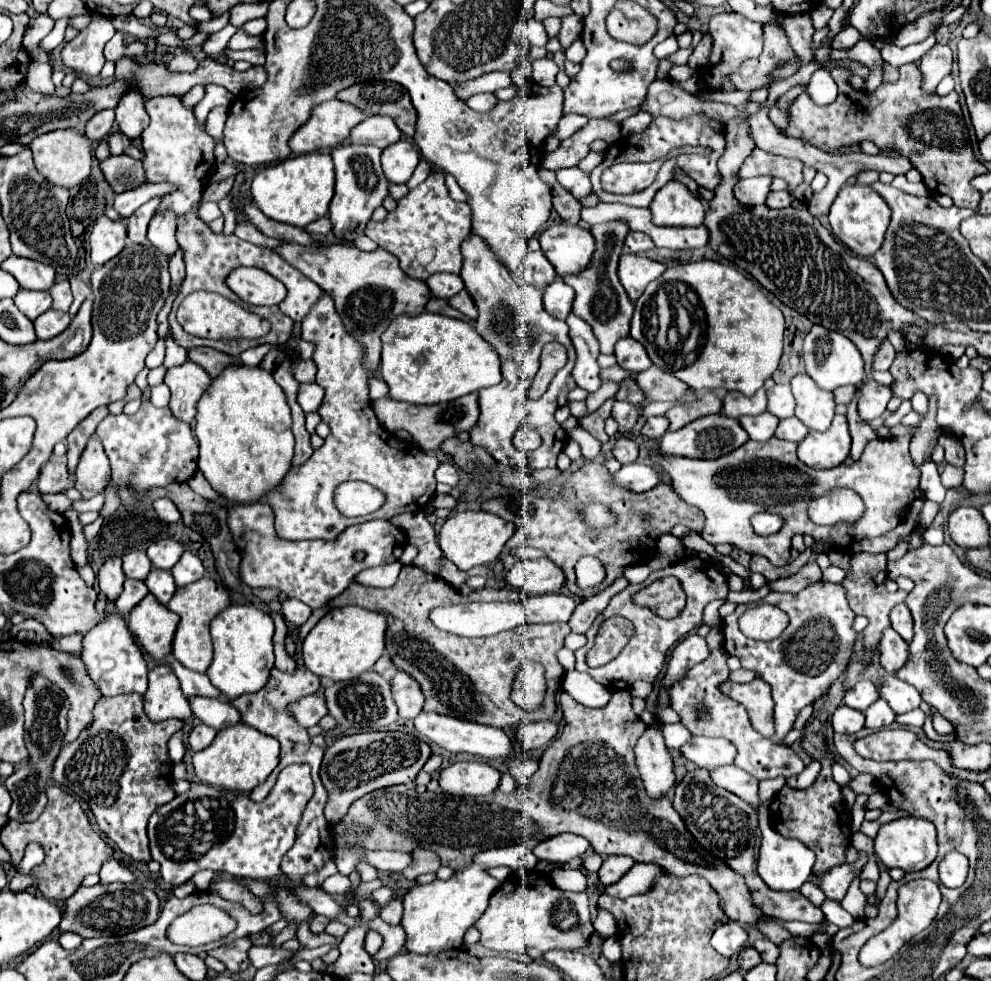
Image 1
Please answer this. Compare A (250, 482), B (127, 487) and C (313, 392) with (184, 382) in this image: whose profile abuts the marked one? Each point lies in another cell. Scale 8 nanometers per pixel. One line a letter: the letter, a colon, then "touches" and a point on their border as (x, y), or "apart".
A: touches (200, 397)
B: touches (176, 417)
C: apart

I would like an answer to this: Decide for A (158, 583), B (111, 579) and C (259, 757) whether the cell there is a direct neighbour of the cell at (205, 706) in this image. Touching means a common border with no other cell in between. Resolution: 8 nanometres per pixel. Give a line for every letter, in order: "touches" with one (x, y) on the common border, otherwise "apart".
A: apart
B: apart
C: touches (219, 729)

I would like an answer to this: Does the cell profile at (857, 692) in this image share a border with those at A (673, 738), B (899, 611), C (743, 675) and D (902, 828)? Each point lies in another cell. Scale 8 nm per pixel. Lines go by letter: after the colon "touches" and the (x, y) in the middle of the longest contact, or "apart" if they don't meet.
A: apart
B: apart
C: apart
D: apart

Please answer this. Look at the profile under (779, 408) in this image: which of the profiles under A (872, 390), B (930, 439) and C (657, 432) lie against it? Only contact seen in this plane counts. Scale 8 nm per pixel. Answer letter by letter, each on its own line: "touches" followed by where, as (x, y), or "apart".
A: apart
B: apart
C: apart

